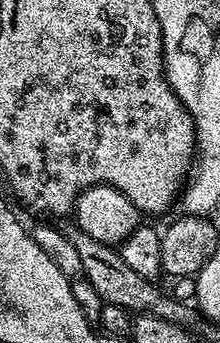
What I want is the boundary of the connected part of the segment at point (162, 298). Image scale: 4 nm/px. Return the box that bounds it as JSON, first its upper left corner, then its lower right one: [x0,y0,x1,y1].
[65,223,201,327]

